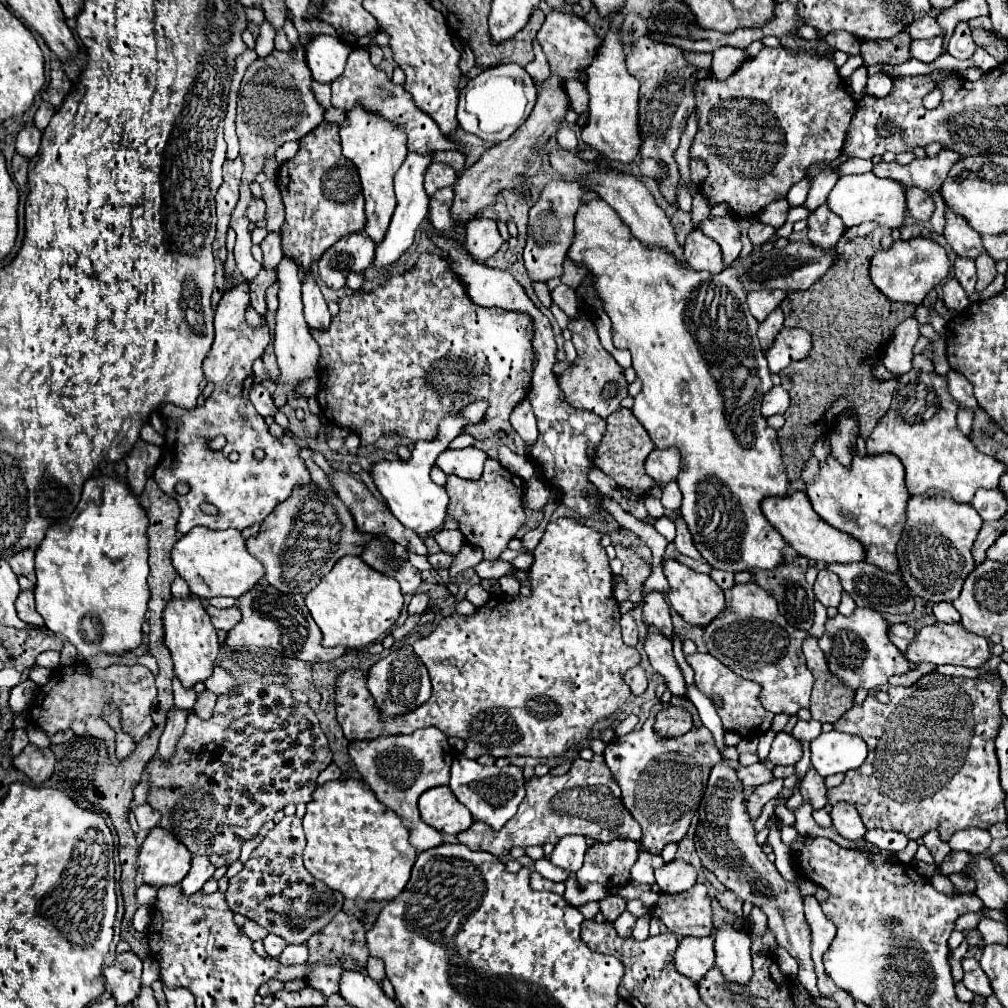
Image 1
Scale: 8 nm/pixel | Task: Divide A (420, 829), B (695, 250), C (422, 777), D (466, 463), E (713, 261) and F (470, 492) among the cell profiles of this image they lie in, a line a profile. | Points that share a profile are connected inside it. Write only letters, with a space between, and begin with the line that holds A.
A C
B E
D
F

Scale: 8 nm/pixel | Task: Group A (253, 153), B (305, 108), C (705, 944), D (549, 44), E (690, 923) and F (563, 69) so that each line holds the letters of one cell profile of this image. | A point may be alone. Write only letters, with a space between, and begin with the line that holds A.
A B
C
D F
E

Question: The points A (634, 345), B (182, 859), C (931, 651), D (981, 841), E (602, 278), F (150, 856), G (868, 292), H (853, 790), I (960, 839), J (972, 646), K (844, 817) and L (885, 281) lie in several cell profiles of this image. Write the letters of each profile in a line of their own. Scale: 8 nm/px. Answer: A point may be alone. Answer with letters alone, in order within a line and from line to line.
A E
B F
C J
D I
G
H
K
L

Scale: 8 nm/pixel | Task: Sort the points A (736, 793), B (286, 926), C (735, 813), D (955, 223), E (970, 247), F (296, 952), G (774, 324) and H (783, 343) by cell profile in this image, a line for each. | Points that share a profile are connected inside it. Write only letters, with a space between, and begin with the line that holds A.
A C
B
D E
F
G
H

